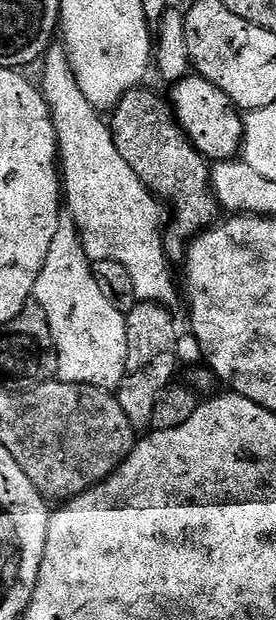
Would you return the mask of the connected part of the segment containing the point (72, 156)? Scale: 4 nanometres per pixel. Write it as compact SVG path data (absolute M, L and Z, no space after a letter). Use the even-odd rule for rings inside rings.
M61 43L51 44L41 68L42 97L50 108L50 118L58 134L64 204L69 215L74 217L86 256L92 262L120 262L120 266L132 274L132 286L136 286L139 301L177 309L180 288L174 285L174 276L170 273L172 261L166 255L163 205L146 189L144 182L136 178L136 170L120 158L110 125L103 113L88 102L78 75L74 73L69 51Z

